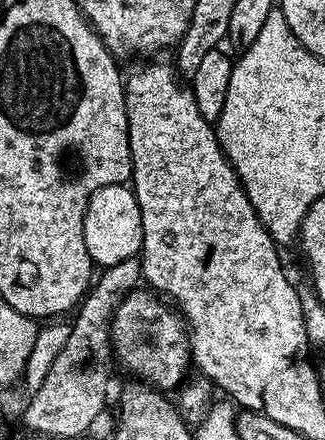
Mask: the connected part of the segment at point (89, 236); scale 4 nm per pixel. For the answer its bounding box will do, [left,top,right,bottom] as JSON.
[83,185,142,268]

